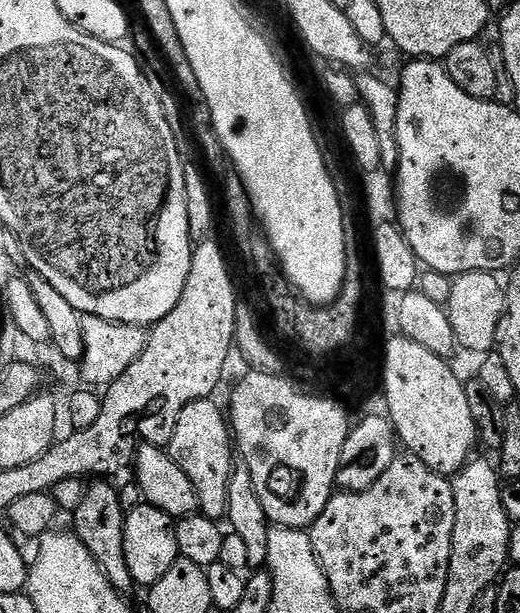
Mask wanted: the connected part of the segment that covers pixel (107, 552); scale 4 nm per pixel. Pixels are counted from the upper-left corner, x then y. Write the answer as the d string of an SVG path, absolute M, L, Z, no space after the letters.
M100 478L95 482L89 483L84 490L84 496L80 499L78 510L71 517L71 527L76 536L94 554L102 574L116 587L117 592L128 594L134 588L130 578L130 570L126 566L126 550L124 549L124 517L126 510L120 501L120 493L117 485L107 479Z

